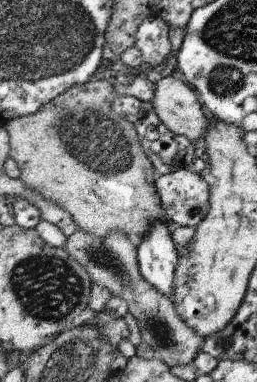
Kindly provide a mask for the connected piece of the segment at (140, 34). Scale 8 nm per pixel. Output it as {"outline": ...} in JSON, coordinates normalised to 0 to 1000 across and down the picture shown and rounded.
{"outline":[[[623,42],[568,47],[533,76],[525,118],[553,139],[556,165],[611,178],[669,134],[646,58]]]}

